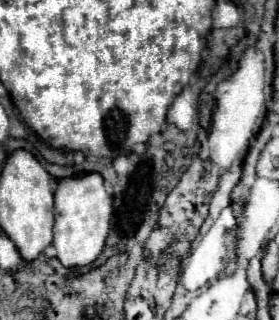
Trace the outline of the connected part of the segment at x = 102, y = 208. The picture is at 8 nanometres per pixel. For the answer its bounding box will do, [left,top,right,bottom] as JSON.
[54,172,112,266]

